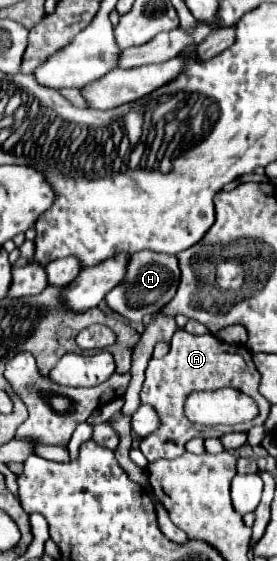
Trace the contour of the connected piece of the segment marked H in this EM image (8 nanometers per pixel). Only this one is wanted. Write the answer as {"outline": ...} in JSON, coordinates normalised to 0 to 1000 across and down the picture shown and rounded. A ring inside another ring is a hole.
{"outline":[[[513,446],[469,456],[469,474],[455,478],[455,496],[412,517],[383,524],[390,545],[440,560],[462,570],[513,570],[527,560],[585,553],[635,524],[650,503],[650,478],[643,460],[614,453],[570,453],[542,446]]]}

